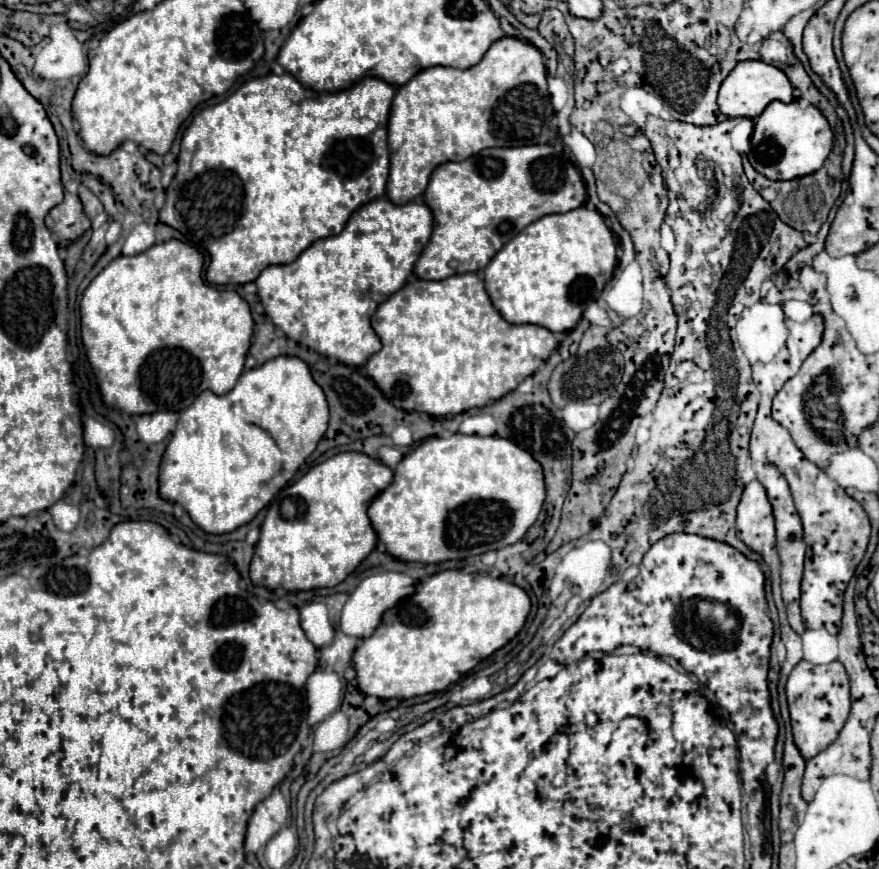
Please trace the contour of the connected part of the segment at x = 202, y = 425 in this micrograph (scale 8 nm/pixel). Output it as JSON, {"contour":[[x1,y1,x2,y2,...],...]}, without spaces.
{"contour":[[276,356,268,362,264,362,262,366,256,366,256,368,250,368,246,372,242,372,242,376,238,378,236,386,224,394,224,396,218,396,210,390,202,392,182,414,180,414,180,420,178,420,178,428,174,430,172,434,172,440,166,448,166,454,164,454,164,460,162,460,162,468,160,468,160,496,170,500,170,502,178,502,192,518,194,524,198,524,204,532,210,532,210,534,226,534,226,532,232,532,244,524,248,524,264,506,270,504,270,500,292,480,292,476,296,474,296,470,304,464,304,460,314,452,318,440,324,436,328,428,328,402,324,398,324,390,320,390,320,386,316,384,316,380,312,378,310,374,310,368,304,360,300,360,298,356]]}

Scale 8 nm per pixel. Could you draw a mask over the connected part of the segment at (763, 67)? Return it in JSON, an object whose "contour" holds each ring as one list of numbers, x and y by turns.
{"contour":[[744,60,744,62,738,62,736,68,728,74,728,78,722,82,720,94,718,94,718,106,720,106,720,112,730,118,736,118,736,116,758,118,762,110,774,100,792,102,794,100,792,92,794,88,788,76,780,68,766,64,762,60]]}

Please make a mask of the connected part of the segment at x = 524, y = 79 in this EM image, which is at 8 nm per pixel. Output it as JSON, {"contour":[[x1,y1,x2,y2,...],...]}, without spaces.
{"contour":[[518,38,496,40,486,56,468,70,434,66,416,74,408,84,400,86,392,102,388,120,388,148,390,148,390,176,386,186,386,196,404,204,424,194,430,174,436,166,454,160,466,160,484,148,494,146,526,146,526,144,546,144,554,138,554,108,550,104,546,66,540,50,530,42,520,42]]}

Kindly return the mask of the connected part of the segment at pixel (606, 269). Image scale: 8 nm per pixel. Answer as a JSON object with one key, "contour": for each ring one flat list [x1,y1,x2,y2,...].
{"contour":[[580,206,564,214,548,214,526,226,484,268,484,282,496,310,512,324,540,324,552,332,572,330,582,312,594,302,618,266,616,242,598,210]]}

